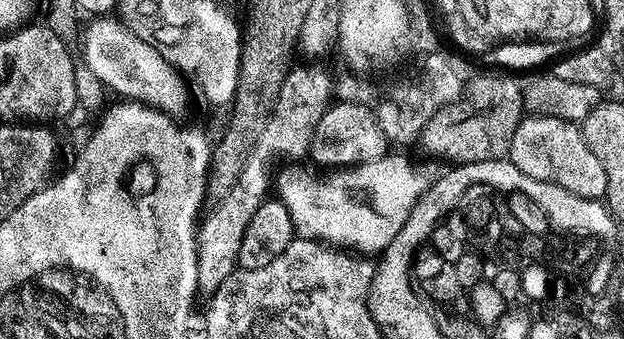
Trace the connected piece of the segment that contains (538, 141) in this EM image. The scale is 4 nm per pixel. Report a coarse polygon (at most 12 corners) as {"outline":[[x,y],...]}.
{"outline":[[522,117],[519,172],[601,200],[607,172],[576,122]]}

